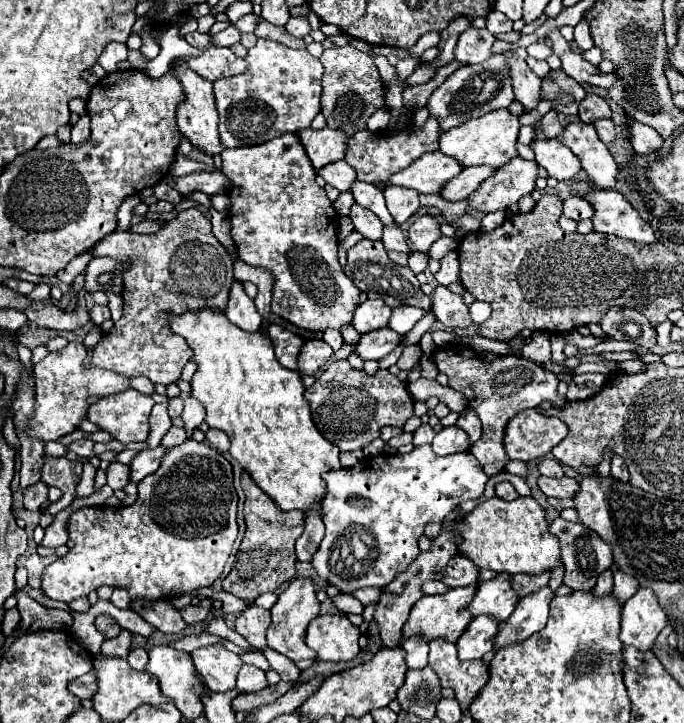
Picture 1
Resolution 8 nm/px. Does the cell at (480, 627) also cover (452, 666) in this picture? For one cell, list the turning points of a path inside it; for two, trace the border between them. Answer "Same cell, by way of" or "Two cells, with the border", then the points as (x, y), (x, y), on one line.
Two cells, with the border (456, 642), (457, 656), (458, 659), (460, 659), (460, 661), (473, 661), (476, 659), (482, 660)

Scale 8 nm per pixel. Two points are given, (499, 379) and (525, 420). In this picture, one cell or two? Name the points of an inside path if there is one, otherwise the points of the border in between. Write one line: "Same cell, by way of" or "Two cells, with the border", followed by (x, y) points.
Two cells, with the border (509, 460), (508, 456), (505, 456), (503, 446), (504, 429), (508, 421), (524, 409), (540, 409)

